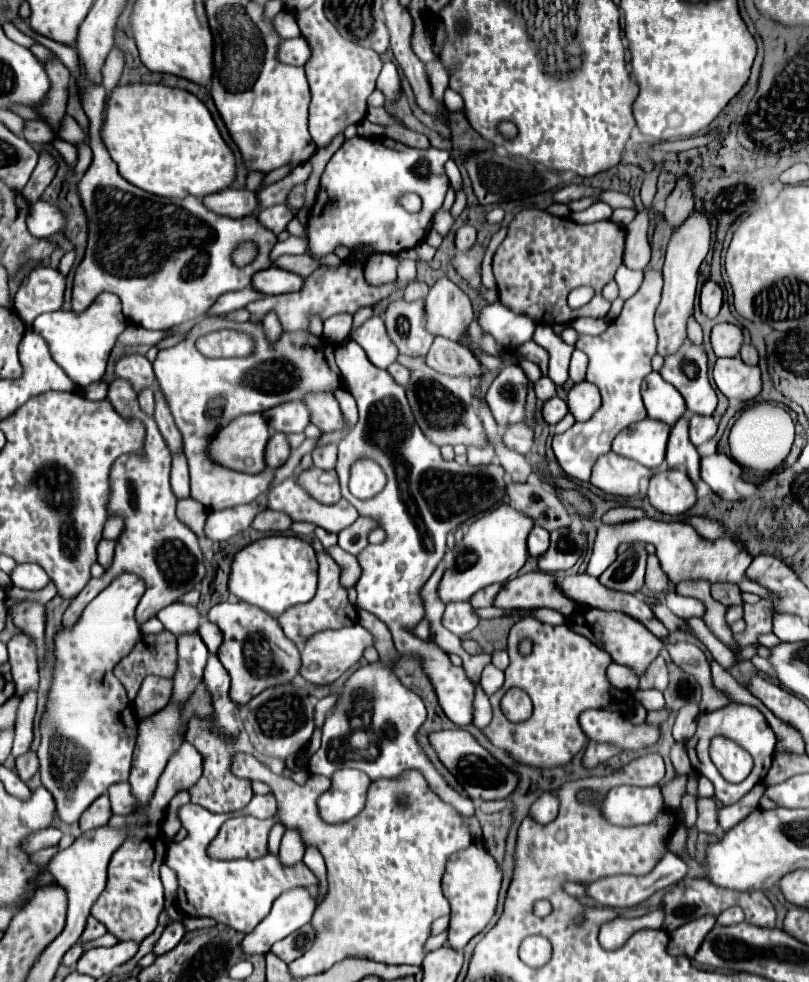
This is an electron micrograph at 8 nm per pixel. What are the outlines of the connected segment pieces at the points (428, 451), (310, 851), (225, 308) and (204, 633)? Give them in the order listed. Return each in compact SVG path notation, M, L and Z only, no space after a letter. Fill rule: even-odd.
M347 338L337 344L335 362L341 370L343 386L353 394L359 406L359 422L339 442L335 470L341 484L341 496L349 500L361 516L377 518L381 528L387 532L387 540L383 544L367 546L357 556L363 568L357 582L357 608L369 610L389 626L395 648L401 656L421 658L423 672L431 680L445 716L455 726L467 726L473 718L471 704L475 686L467 680L463 668L453 666L449 656L435 642L417 638L413 628L425 616L419 592L445 554L447 532L455 530L463 520L483 514L501 502L501 496L505 496L505 470L495 464L459 466L457 462L445 462L439 448L425 438L421 428L417 428L405 388L397 384L387 370L373 366L357 342ZM357 456L373 458L387 474L387 486L369 500L351 496L347 486L349 466Z
M309 846L309 848L305 850L305 858L303 858L303 862L307 864L307 868L309 868L309 870L317 876L317 880L319 880L319 892L317 892L315 900L317 900L317 904L321 904L321 900L323 900L325 894L327 894L327 870L325 870L323 856L319 854L317 848Z
M243 288L243 290L237 290L237 292L227 292L227 294L217 298L217 304L213 304L211 310L209 310L209 316L227 314L227 312L245 308L245 304L249 304L253 300L259 300L259 298L263 298L263 294L253 292L253 288Z
M205 620L205 622L201 622L201 626L199 626L199 634L201 634L203 642L207 644L209 652L215 654L217 648L221 646L221 630L219 630L215 624L211 624L209 620Z

